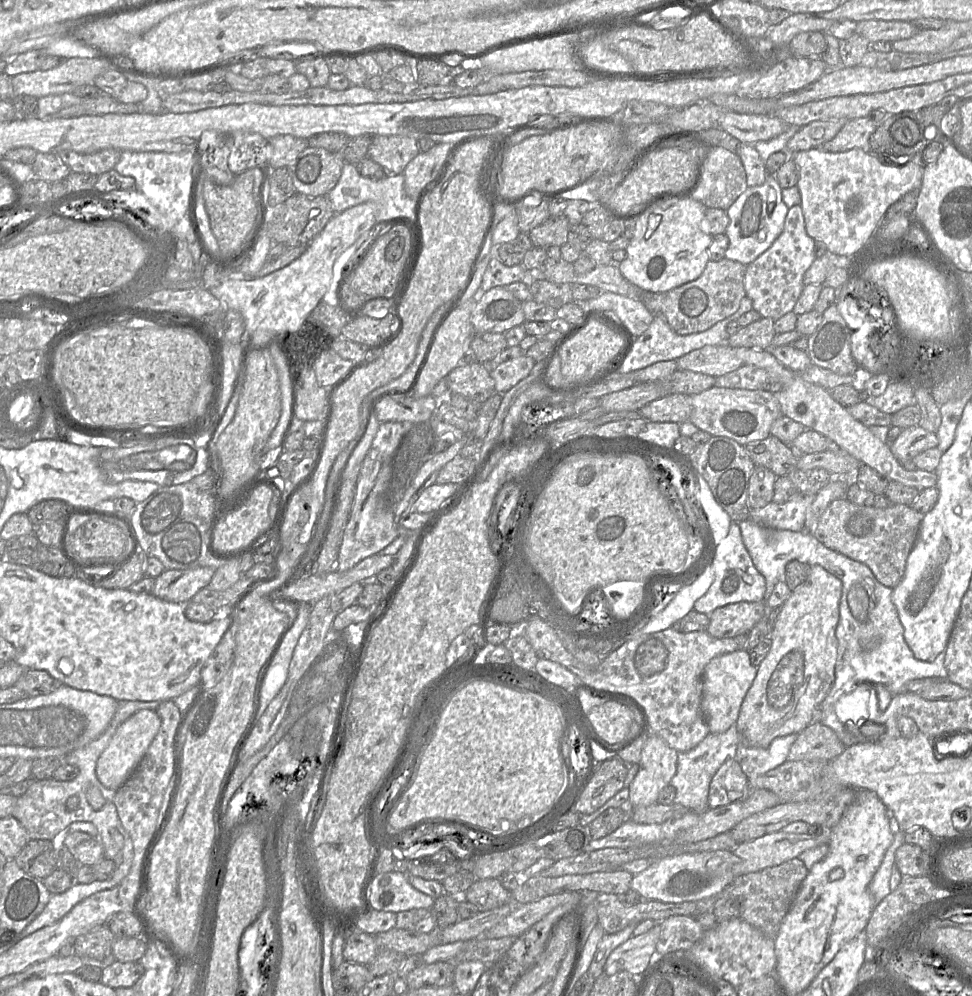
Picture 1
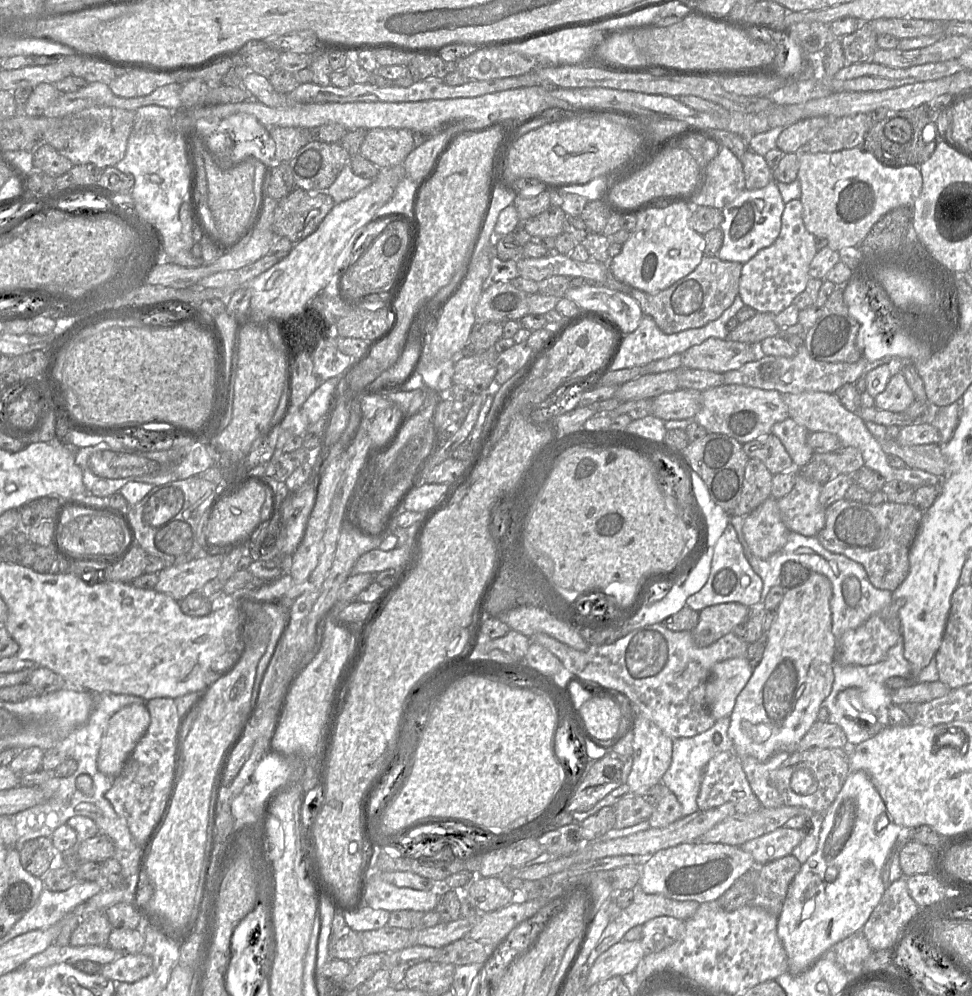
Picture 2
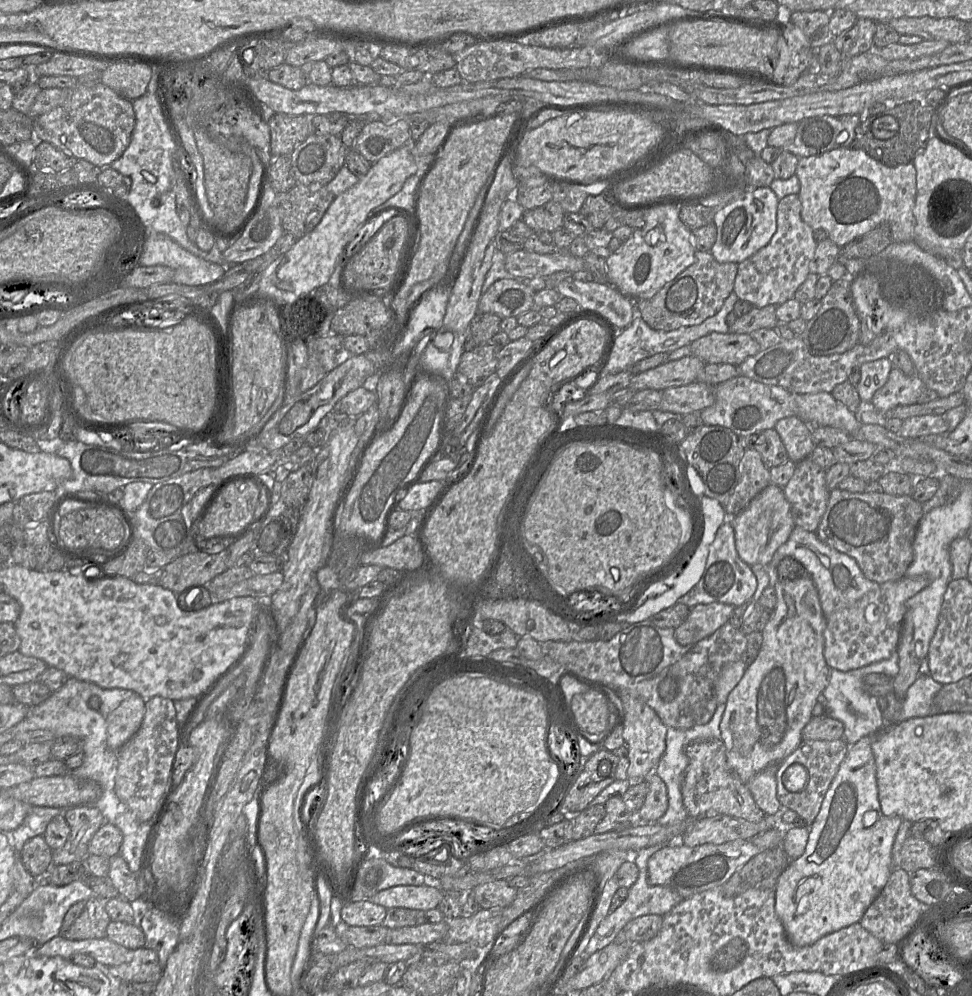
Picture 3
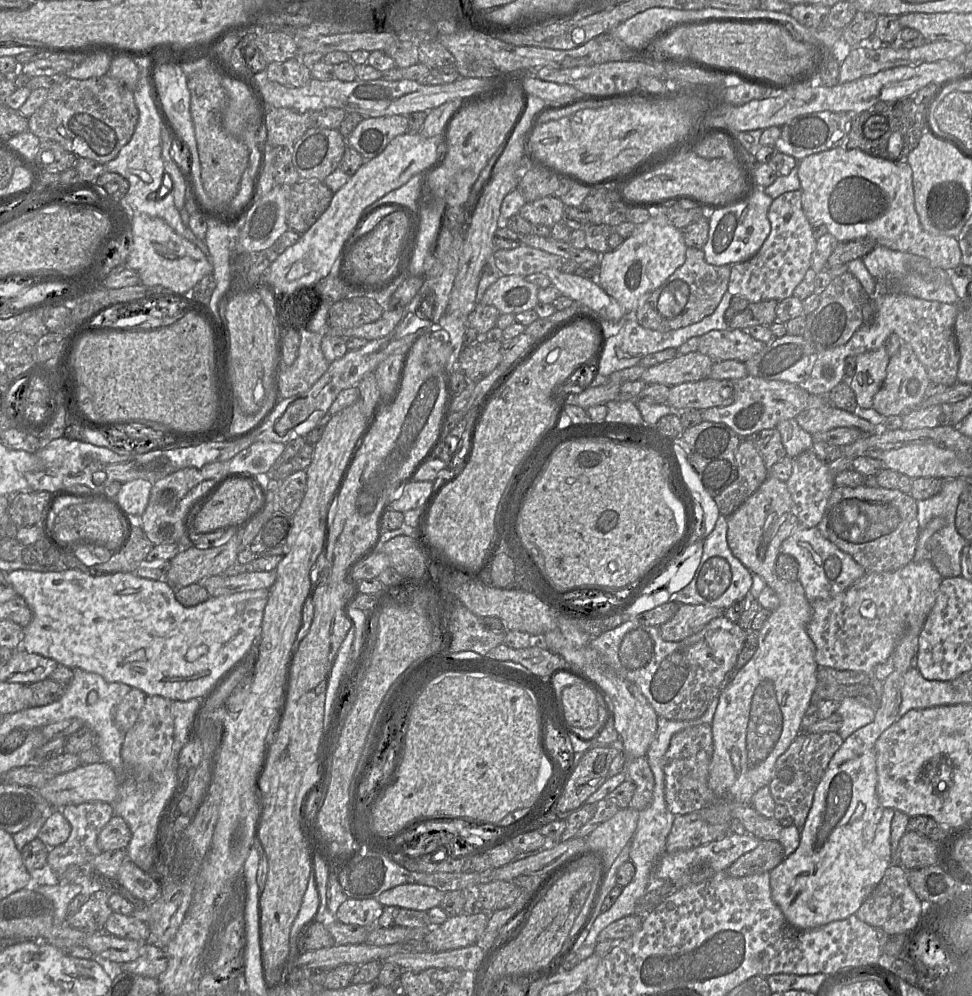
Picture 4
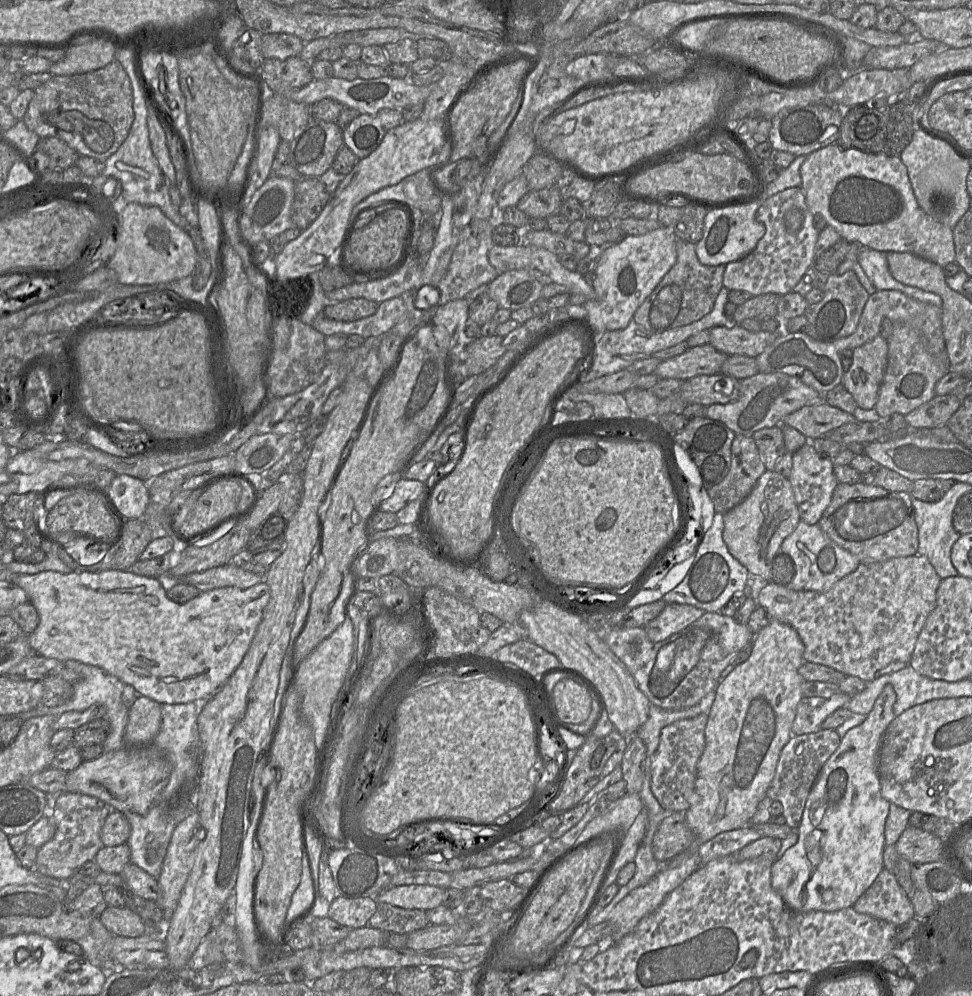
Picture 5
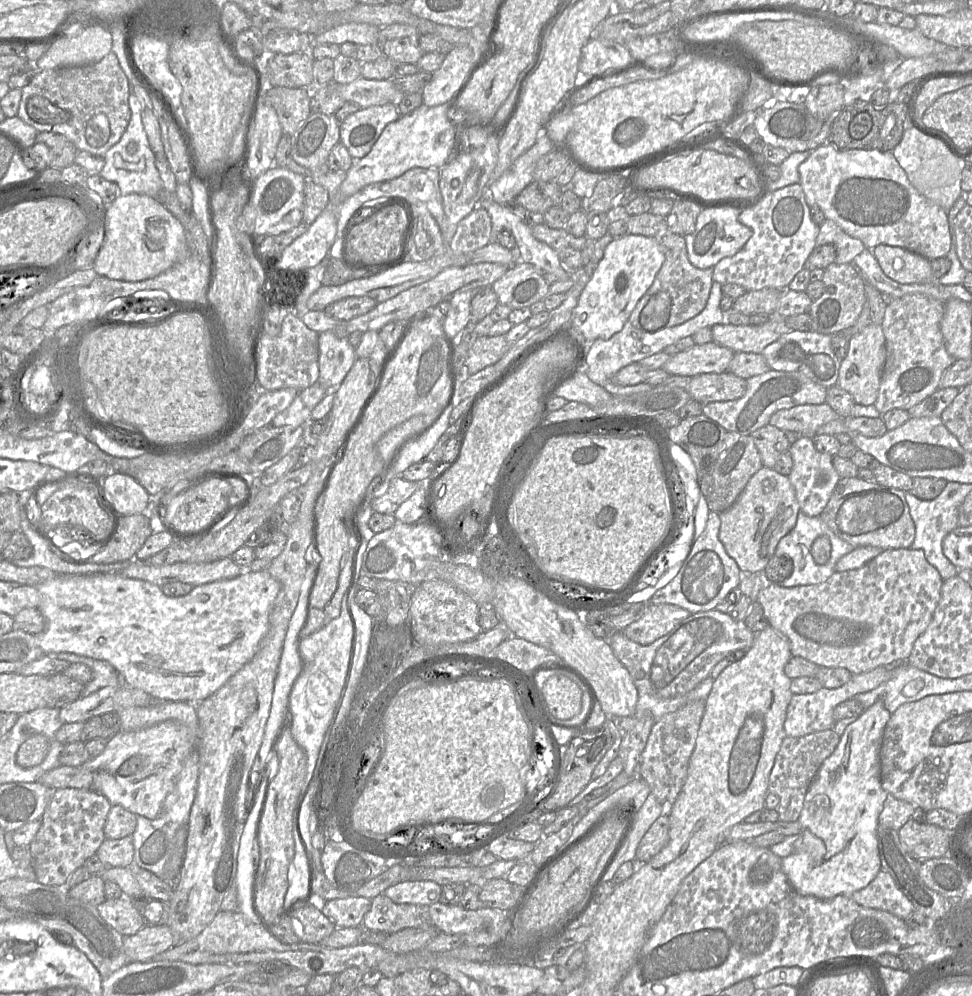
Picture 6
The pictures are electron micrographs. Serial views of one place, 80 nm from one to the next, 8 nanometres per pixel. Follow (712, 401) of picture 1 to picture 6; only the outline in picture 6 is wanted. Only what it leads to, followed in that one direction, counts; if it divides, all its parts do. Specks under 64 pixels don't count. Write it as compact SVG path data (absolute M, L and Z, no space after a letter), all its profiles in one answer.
M769 370L746 381L746 391L737 400L711 402L702 406L702 414L718 423L726 431L751 435L757 429L769 424L771 416L783 409L799 405L823 404L827 389L800 372Z

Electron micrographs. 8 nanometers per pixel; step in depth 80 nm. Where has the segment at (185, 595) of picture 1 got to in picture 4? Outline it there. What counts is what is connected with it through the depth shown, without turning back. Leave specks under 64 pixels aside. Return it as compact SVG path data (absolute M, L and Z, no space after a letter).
M237 534L223 545L203 549L182 548L179 553L170 560L170 569L166 581L174 589L180 589L200 580L217 576L237 562L241 543Z

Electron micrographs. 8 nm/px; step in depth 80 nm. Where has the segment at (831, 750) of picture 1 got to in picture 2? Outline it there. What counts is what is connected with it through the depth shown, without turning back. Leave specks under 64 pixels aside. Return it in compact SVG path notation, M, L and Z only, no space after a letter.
M816 721L800 740L796 750L810 748L848 749L849 746L841 727L830 722Z

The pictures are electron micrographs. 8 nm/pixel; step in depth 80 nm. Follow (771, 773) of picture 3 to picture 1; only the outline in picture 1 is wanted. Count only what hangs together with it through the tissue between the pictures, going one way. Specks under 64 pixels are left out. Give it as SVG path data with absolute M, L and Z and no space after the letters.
M798 734L781 736L774 739L768 747L762 748L751 745L746 738L740 736L736 760L747 776L748 781L755 780L758 776L788 760L791 746L797 737Z

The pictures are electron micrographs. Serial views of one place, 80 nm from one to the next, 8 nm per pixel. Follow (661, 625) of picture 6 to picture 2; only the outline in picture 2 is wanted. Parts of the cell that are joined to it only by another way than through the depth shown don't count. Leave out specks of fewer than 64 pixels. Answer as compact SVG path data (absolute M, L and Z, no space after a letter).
M721 603L706 607L699 612L698 623L691 634L698 647L706 647L746 622L750 608L737 603Z

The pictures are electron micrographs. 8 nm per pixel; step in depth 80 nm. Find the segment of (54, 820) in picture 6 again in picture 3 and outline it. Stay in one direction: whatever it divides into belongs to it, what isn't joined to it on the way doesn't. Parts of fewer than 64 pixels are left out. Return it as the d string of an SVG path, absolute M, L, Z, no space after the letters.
M80 805L65 809L63 817L70 827L66 843L52 850L52 865L82 862L88 855L88 844L106 822L93 805Z

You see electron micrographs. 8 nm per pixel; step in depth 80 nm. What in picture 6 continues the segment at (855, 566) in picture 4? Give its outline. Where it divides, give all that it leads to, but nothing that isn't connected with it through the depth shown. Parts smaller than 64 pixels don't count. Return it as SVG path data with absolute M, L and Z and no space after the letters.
M800 510L794 528L780 539L774 552L774 556L784 556L792 560L793 572L789 578L775 584L791 588L825 582L836 572L837 561L854 548L853 545L839 538L820 516L810 517Z

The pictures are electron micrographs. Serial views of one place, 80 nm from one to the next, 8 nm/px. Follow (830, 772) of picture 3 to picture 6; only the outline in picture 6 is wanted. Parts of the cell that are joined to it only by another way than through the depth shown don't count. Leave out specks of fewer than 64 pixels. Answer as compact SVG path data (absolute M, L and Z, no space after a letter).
M833 728L802 737L786 737L783 740L768 781L768 792L779 797L776 811L781 821L799 821L807 790L819 767L834 752L839 741L840 736Z

